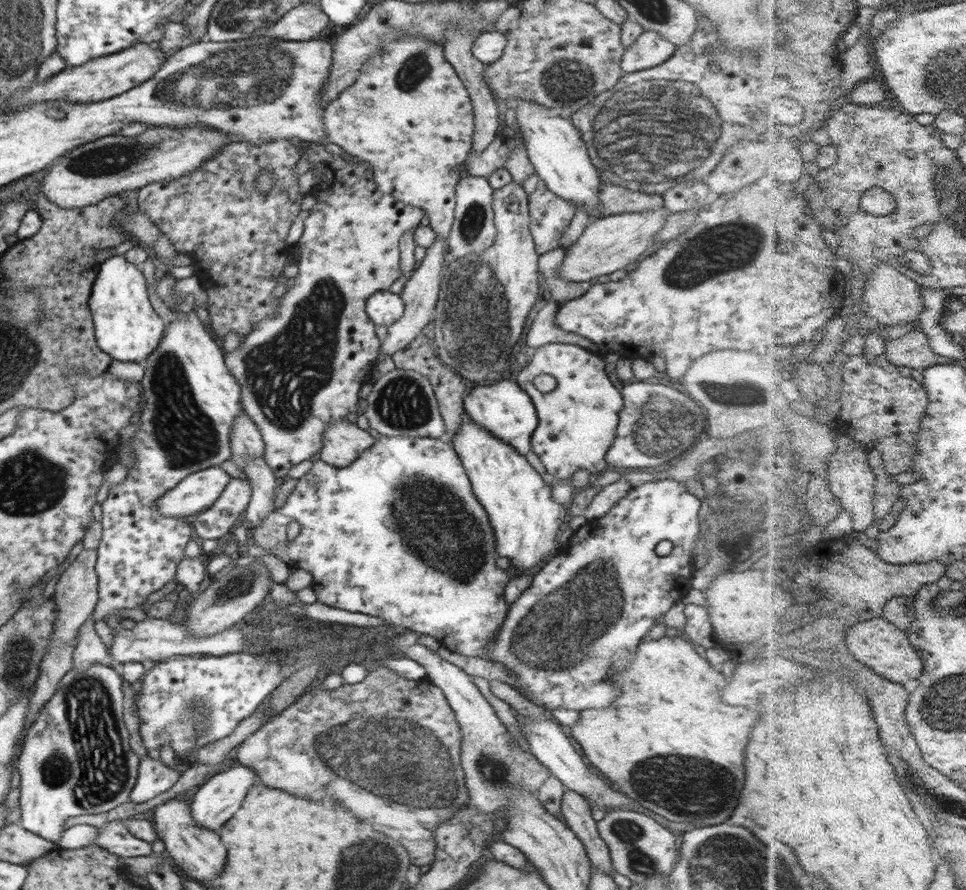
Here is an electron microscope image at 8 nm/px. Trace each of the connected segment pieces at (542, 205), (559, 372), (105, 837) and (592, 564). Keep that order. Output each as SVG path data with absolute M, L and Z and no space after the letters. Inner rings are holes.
M540 184L528 195L529 229L536 252L544 254L561 246L562 235L574 218L577 206L554 195Z
M550 343L536 348L534 355L532 358L528 357L526 366L520 370L520 373L516 378L518 386L520 386L520 388L522 388L522 390L524 390L526 394L530 396L530 399L532 400L532 403L534 403L534 407L537 411L537 418L539 422L536 430L534 430L534 433L531 437L531 450L534 452L534 454L536 454L536 456L538 456L539 460L542 462L542 465L546 468L546 471L555 476L556 481L561 482L563 479L571 478L572 475L580 469L587 470L590 474L592 474L593 478L606 471L606 454L610 448L610 445L612 444L612 441L614 438L616 438L616 428L619 424L619 413L623 408L624 400L622 399L622 394L614 387L614 384L612 384L610 379L608 379L606 371L604 371L604 366L604 359L602 356L600 356L599 353L594 353L578 345ZM540 374L550 374L550 376L554 376L554 378L556 378L557 386L554 391L548 392L548 394L542 394L542 392L536 390L532 384L532 380L533 378L536 378L536 376L540 376Z
M114 816L101 828L99 836L95 836L94 846L117 854L118 856L146 856L153 853L152 844L130 834L128 827Z
M675 478L647 482L640 486L632 487L628 494L616 502L607 514L588 520L584 526L575 531L566 547L533 576L533 581L528 589L521 593L521 596L514 603L509 605L504 624L499 628L499 633L493 638L493 642L487 648L489 656L486 659L502 663L506 670L510 670L510 674L514 676L512 687L524 696L526 700L530 700L538 706L551 710L566 708L579 712L590 708L610 706L620 696L620 690L616 690L610 682L606 682L606 668L610 668L610 672L612 672L614 666L624 666L626 668L633 661L638 645L644 638L648 637L652 626L656 624L656 618L665 615L672 608L672 605L681 600L691 589L691 580L695 570L695 545L702 529L702 516L700 515L702 509L702 498L691 493L681 480L676 480ZM663 540L672 543L672 550L667 556L659 556L654 551L656 550L656 545Z

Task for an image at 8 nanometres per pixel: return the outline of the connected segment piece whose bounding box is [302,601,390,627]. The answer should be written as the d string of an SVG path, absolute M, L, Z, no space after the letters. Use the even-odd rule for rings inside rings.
M314 602L314 604L302 603L305 608L305 615L325 622L326 624L340 623L354 626L376 627L379 625L390 625L389 622L378 618L378 616L368 616L362 612L350 612L349 610L340 610L340 608L332 608L322 602Z

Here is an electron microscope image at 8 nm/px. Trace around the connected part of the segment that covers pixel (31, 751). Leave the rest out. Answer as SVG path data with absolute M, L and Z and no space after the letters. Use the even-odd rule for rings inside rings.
M96 663L88 668L72 668L58 683L57 691L48 704L38 712L27 730L16 762L20 774L19 806L22 828L44 840L58 843L63 836L64 822L68 818L113 812L116 806L129 801L139 775L141 760L134 752L130 754L130 732L122 717L123 707L127 704L122 681L120 674L107 664Z

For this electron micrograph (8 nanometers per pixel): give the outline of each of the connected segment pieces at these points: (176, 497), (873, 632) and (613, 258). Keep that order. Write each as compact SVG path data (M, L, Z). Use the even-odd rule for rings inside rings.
M220 466L185 476L173 489L157 500L155 508L164 516L188 519L206 510L224 490L232 477Z
M870 616L847 630L847 644L858 660L877 670L885 678L897 683L921 679L924 672L924 657L912 644L907 631L902 630L897 624L891 623L885 616Z
M662 206L646 212L618 213L594 218L578 240L569 247L560 265L559 275L567 281L593 282L598 276L612 274L639 261L655 248L655 236L664 226L669 213L669 210Z

